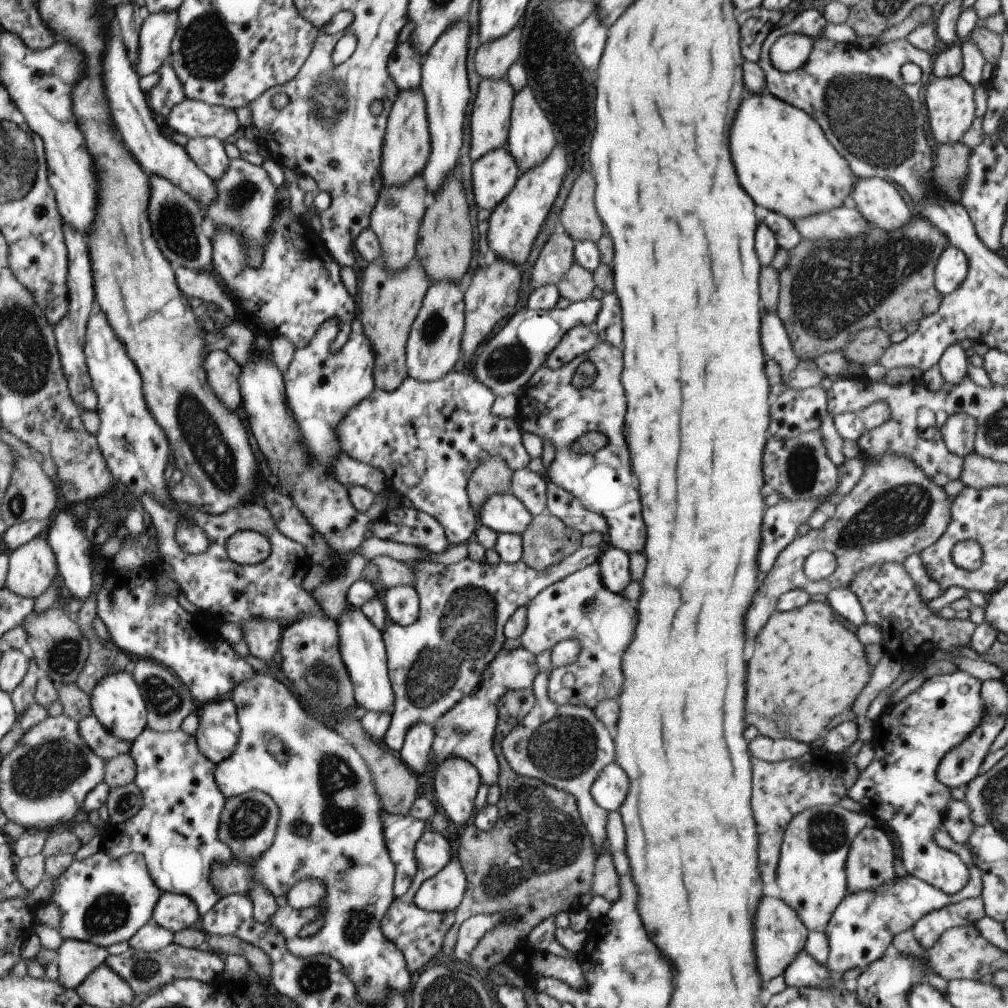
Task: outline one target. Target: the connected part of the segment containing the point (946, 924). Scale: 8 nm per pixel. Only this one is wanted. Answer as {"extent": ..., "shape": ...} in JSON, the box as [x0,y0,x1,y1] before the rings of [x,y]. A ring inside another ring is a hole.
{"extent":[911,898,985,950],"shape":[[[971,898],[963,900],[959,904],[949,904],[937,912],[931,912],[923,918],[919,918],[911,928],[915,940],[929,950],[935,946],[939,936],[951,928],[975,928],[975,922],[985,916],[985,908],[981,898]]]}

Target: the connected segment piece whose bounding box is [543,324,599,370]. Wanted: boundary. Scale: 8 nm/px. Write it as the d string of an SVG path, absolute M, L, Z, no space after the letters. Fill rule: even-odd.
M581 324L577 328L571 328L561 338L561 342L551 350L551 354L547 356L543 366L551 368L551 370L557 370L557 368L569 364L573 358L591 352L591 348L595 348L597 342L599 340L597 340L597 334L593 332L593 326L583 326Z

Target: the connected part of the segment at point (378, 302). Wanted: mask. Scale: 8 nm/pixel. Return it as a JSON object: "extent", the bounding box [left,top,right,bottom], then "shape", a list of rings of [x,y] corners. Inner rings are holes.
{"extent":[355,260,431,392],"shape":[[[415,260],[409,266],[405,266],[405,270],[395,272],[395,274],[381,268],[379,262],[371,262],[363,270],[359,292],[357,292],[359,312],[355,314],[355,318],[359,318],[363,334],[367,336],[373,358],[375,358],[375,364],[373,364],[375,390],[393,392],[407,378],[405,344],[407,344],[407,338],[411,332],[411,324],[417,318],[417,312],[423,304],[423,298],[425,298],[429,286],[431,286],[431,282],[429,282],[423,266]]]}

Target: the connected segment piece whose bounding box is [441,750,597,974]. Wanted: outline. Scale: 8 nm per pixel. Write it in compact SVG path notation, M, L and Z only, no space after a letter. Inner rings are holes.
M497 750L497 762L499 762L499 788L501 788L501 798L497 802L499 808L499 818L497 824L489 832L481 832L473 822L469 822L459 838L457 846L457 860L463 868L463 874L467 878L465 886L465 896L459 902L459 906L453 910L455 922L451 930L445 934L441 954L445 956L455 956L455 944L457 944L457 932L459 926L473 918L473 916L495 916L495 914L507 914L501 922L497 922L491 930L487 930L475 950L469 954L469 964L473 964L481 974L485 974L493 964L505 962L505 958L521 946L521 942L547 918L559 914L559 912L577 912L583 910L591 902L591 880L593 880L593 870L595 870L595 846L585 830L579 810L577 810L577 800L561 792L553 786L545 786L541 780L535 778L523 778L515 774L505 760L505 756Z

